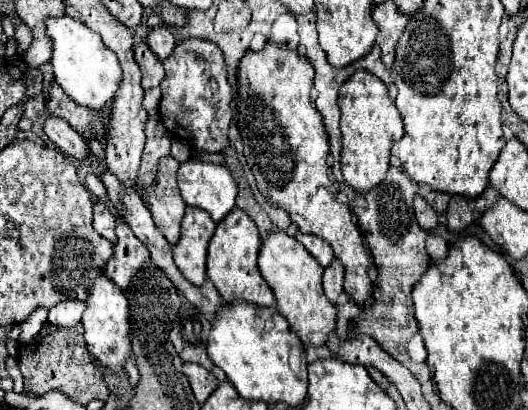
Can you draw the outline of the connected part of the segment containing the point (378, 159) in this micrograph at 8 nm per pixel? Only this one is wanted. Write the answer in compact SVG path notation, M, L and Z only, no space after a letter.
M359 70L355 72L339 90L341 108L341 132L343 132L343 152L341 170L347 186L357 192L367 192L383 182L389 168L389 150L393 142L403 136L403 122L395 102L389 98L387 86L373 74Z

